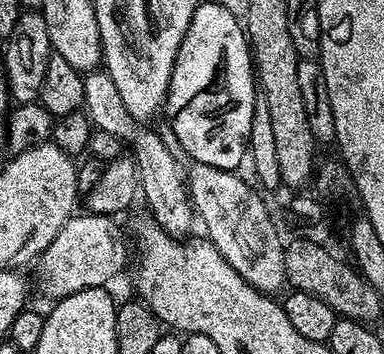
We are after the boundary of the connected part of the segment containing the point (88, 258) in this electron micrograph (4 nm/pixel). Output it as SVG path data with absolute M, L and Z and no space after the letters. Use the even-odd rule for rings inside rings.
M81 212L73 215L58 235L54 243L38 258L40 265L40 289L51 299L69 297L83 289L98 289L107 286L111 277L116 277L124 269L124 241L120 229L112 217L100 213Z

